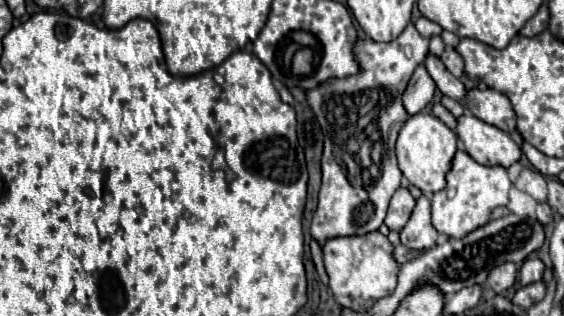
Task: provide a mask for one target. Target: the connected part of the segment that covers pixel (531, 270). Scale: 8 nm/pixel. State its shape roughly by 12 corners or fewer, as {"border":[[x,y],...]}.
{"border":[[536,256],[524,260],[518,278],[522,286],[542,280],[544,264]]}

